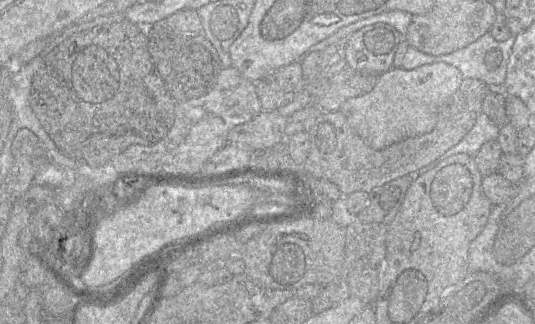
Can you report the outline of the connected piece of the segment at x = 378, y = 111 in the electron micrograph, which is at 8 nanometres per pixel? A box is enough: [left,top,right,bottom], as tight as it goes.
[339,62,463,150]

